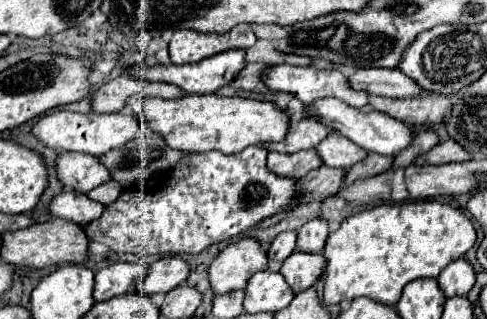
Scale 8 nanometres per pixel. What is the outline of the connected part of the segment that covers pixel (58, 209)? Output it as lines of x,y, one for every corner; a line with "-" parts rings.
61,192
51,202
51,214
57,218
67,218
75,224
87,226
91,220
97,220
105,210
105,204
91,200
83,192

